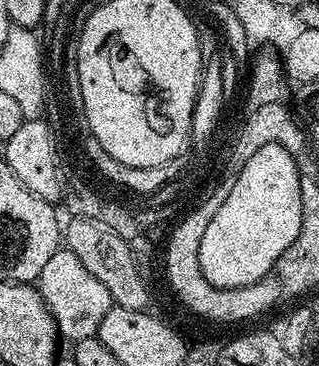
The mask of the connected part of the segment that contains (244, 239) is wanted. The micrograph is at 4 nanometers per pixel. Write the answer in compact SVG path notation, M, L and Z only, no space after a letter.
M276 143L263 145L249 158L250 167L244 169L242 179L234 187L234 195L226 202L226 207L218 210L218 220L210 226L206 246L202 252L204 270L210 274L215 287L242 287L265 280L273 272L278 251L294 239L294 231L300 231L302 212L298 210L301 199L301 177L292 153Z

